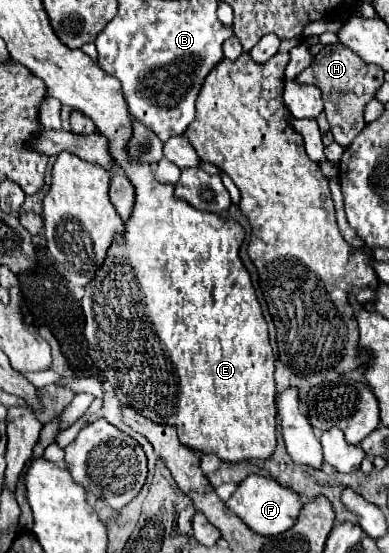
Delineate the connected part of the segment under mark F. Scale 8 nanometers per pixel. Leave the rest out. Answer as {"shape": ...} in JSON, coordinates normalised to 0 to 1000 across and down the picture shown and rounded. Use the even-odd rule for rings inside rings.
{"shape":[[[635,861],[604,893],[584,904],[584,915],[661,966],[671,969],[712,969],[733,958],[743,958],[769,933],[769,922],[779,919],[779,901],[738,879],[722,879],[712,868],[686,864],[686,861]]]}

